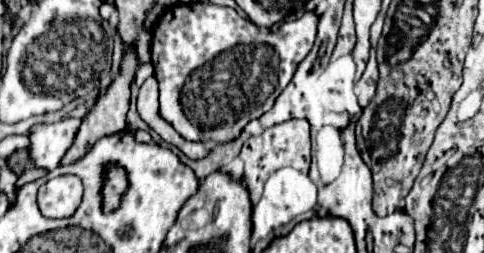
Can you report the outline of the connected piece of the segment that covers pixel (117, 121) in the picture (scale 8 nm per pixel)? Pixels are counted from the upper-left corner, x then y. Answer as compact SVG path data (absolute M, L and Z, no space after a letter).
M125 50L125 58L123 58L123 64L121 64L121 72L119 76L115 76L113 84L105 90L105 94L99 96L95 108L89 112L87 118L83 118L83 124L77 132L77 138L73 142L73 146L67 150L67 154L63 156L61 164L73 164L77 160L81 160L97 140L105 138L105 136L113 136L113 134L119 134L123 128L125 128L125 114L129 110L129 84L133 80L133 74L135 74L135 68L137 68L137 58L135 58L135 52L133 50Z

